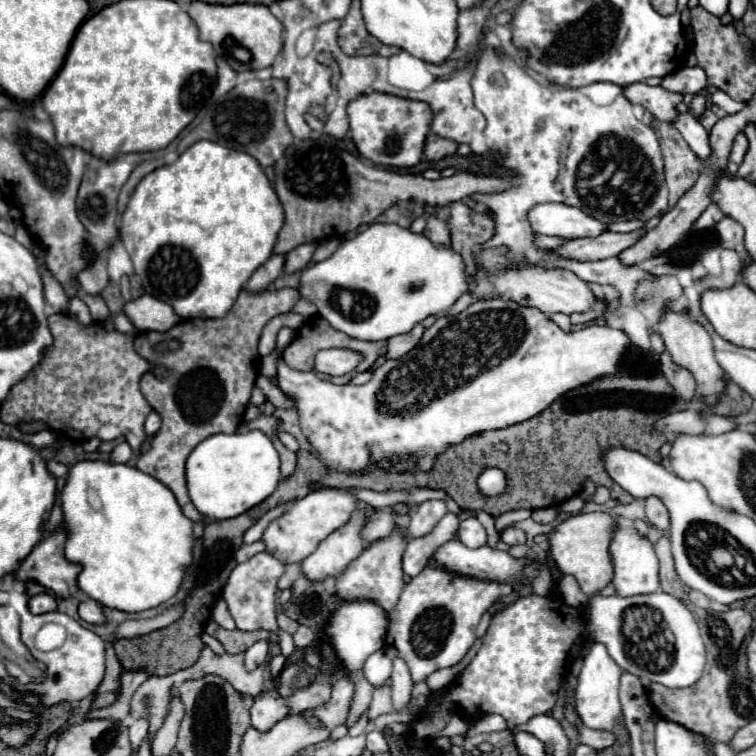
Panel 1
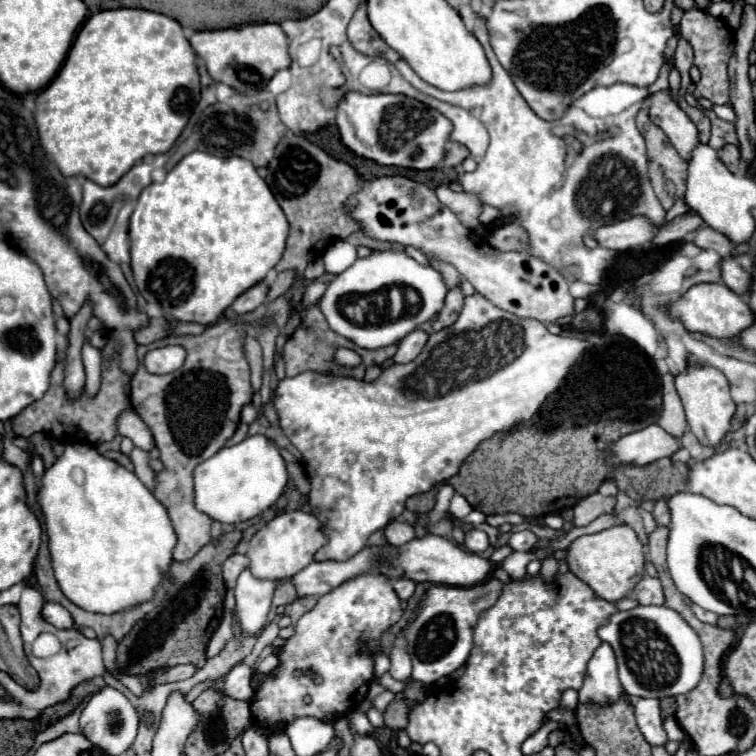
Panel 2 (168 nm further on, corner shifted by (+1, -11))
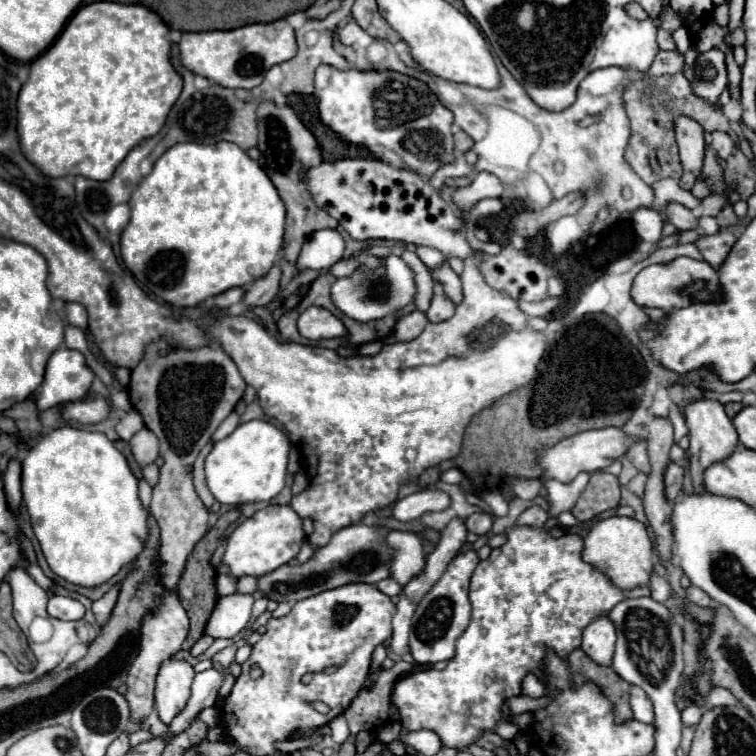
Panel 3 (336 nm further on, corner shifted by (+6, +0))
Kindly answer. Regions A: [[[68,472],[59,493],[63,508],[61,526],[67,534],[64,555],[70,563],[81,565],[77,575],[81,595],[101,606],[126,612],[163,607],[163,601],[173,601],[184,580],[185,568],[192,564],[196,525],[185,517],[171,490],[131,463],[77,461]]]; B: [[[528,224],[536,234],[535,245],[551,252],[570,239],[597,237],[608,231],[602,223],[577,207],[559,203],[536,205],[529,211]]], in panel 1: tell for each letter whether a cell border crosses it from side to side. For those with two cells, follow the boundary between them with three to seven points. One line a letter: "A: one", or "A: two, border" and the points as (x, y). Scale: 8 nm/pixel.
A: one
B: two, border (536, 234), (555, 234), (567, 241)

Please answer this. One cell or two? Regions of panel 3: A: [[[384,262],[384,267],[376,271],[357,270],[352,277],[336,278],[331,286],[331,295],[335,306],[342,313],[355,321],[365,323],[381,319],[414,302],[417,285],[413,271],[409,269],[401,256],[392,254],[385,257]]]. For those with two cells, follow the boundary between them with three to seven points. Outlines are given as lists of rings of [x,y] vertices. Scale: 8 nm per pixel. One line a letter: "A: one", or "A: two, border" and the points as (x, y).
A: one

